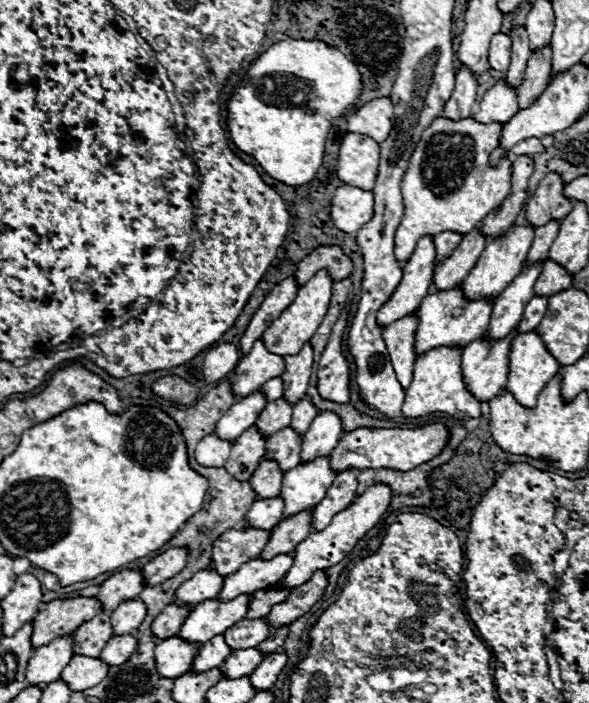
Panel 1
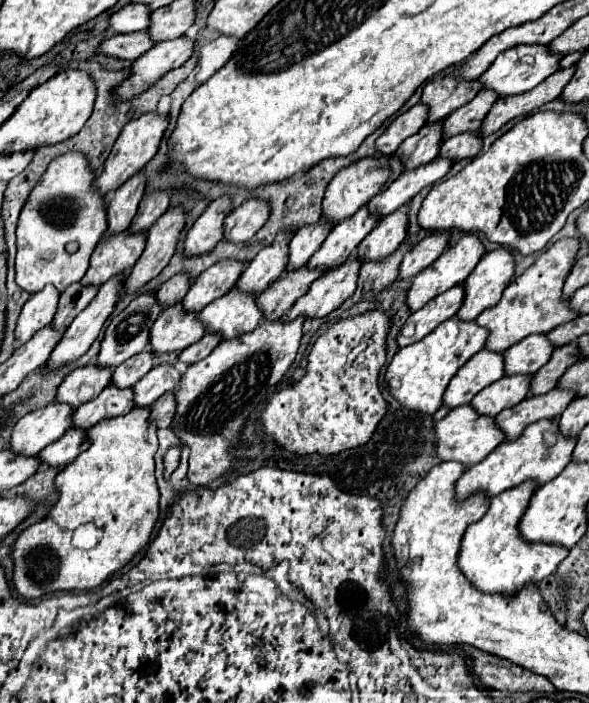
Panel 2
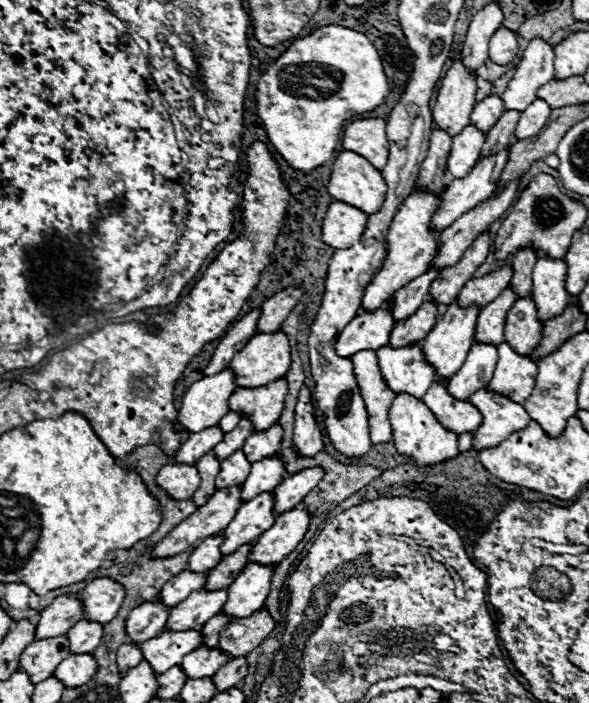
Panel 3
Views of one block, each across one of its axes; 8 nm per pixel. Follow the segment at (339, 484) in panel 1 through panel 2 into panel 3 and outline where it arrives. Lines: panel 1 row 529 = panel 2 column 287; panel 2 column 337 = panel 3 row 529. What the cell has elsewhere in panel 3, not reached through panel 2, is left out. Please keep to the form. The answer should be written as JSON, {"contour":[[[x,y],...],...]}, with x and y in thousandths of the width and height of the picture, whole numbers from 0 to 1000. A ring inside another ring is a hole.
{"contour":[[[506,717],[499,725],[475,731],[462,751],[455,751],[435,771],[424,788],[424,799],[441,802],[472,802],[486,794],[516,765],[523,757],[530,731]]]}

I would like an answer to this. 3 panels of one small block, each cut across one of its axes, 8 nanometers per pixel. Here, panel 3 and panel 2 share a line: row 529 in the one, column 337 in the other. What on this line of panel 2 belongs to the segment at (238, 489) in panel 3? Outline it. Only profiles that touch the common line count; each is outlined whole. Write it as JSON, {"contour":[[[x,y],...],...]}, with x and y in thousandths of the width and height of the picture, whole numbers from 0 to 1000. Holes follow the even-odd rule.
{"contour":[[[669,222],[662,225],[615,225],[601,233],[594,233],[587,242],[577,242],[564,259],[553,267],[550,287],[547,287],[547,313],[560,319],[584,316],[598,304],[604,304],[615,293],[628,287],[638,276],[645,276],[662,259],[669,259],[672,250],[679,250],[683,236],[679,230],[669,230]]]}

